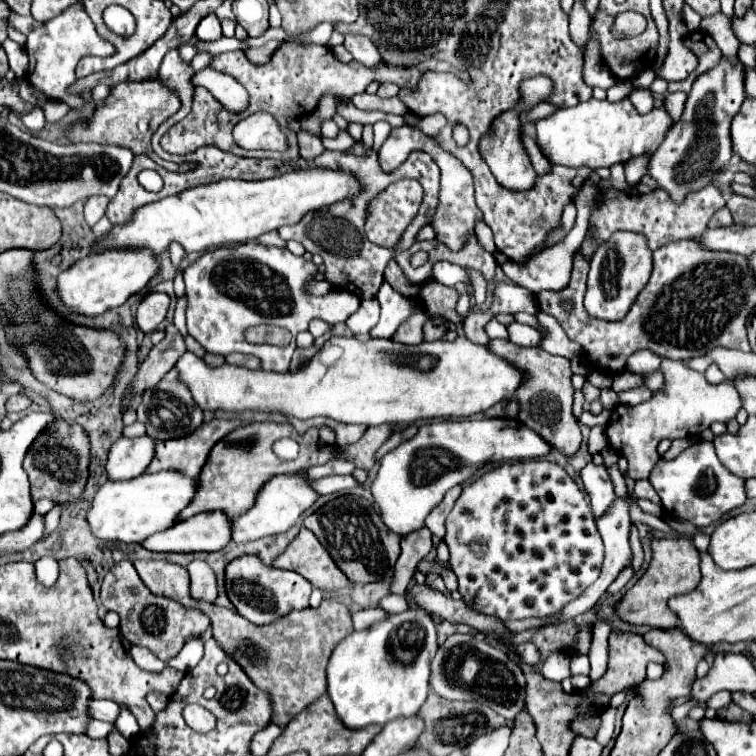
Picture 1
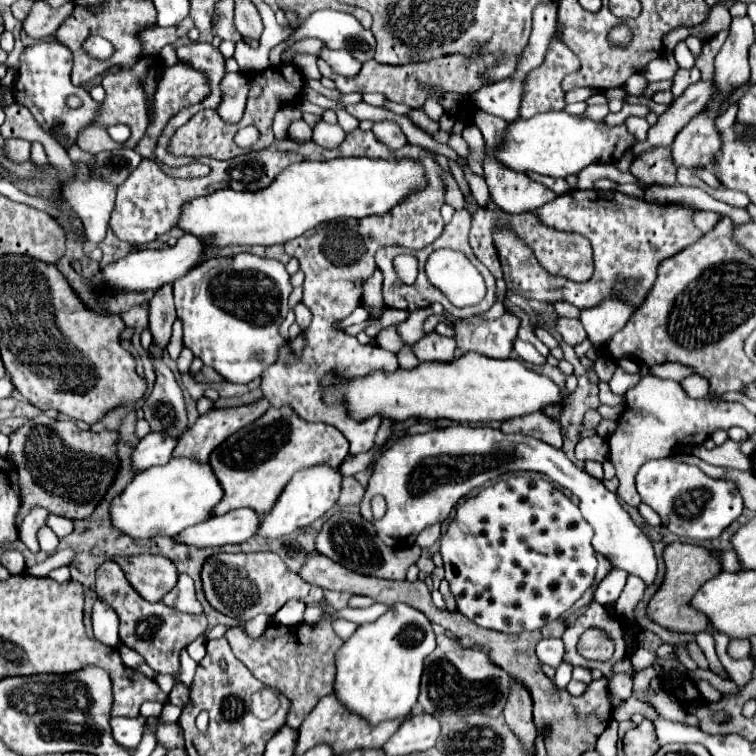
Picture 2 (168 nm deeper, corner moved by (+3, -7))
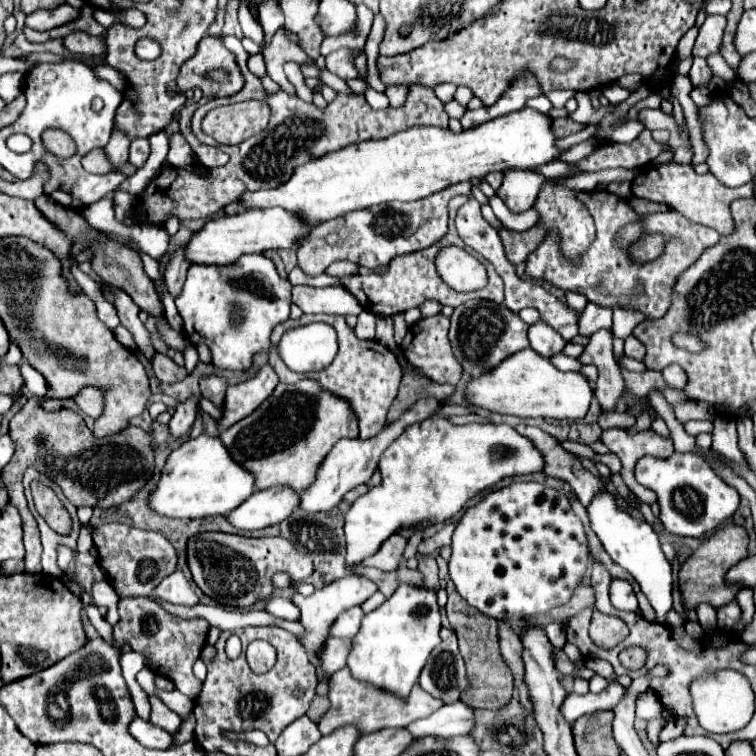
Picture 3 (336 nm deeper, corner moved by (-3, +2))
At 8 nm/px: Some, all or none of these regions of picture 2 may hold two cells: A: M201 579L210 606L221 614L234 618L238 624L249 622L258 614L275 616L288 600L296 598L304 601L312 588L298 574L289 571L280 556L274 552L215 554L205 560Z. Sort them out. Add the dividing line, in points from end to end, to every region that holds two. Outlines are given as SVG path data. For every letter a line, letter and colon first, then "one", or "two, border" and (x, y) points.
A: one

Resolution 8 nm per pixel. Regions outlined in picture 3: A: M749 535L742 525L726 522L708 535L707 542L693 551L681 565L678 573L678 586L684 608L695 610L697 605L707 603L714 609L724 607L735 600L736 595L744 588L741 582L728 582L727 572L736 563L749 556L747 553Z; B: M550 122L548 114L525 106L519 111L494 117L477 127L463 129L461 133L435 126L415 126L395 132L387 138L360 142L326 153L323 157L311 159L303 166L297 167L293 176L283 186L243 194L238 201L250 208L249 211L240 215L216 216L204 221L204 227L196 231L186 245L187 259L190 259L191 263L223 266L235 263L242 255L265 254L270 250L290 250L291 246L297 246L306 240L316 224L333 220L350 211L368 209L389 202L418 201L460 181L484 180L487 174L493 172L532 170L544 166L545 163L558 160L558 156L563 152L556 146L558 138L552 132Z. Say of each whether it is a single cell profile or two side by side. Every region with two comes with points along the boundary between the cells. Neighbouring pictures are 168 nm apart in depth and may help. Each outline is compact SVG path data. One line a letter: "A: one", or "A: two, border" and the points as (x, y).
A: one
B: two, border (250, 208), (281, 206), (287, 210), (302, 214), (314, 225)

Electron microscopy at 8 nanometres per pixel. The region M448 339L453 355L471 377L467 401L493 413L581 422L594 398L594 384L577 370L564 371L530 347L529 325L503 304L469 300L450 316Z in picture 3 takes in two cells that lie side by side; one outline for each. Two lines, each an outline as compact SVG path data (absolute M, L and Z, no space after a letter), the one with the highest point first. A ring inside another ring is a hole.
M469 300L453 310L450 319L448 339L453 355L471 379L491 372L504 359L530 346L528 338L530 326L521 320L518 313L508 310L503 304L487 300Z
M530 346L504 359L498 367L481 377L471 379L467 386L467 401L493 413L536 417L549 420L570 419L581 422L594 398L594 384L577 370L564 371L539 355Z

